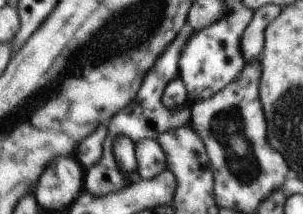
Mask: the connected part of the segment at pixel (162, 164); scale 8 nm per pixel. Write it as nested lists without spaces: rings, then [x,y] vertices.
[[[140,139],[134,145],[137,176],[145,180],[151,180],[164,172],[167,163],[165,152],[154,139]]]

